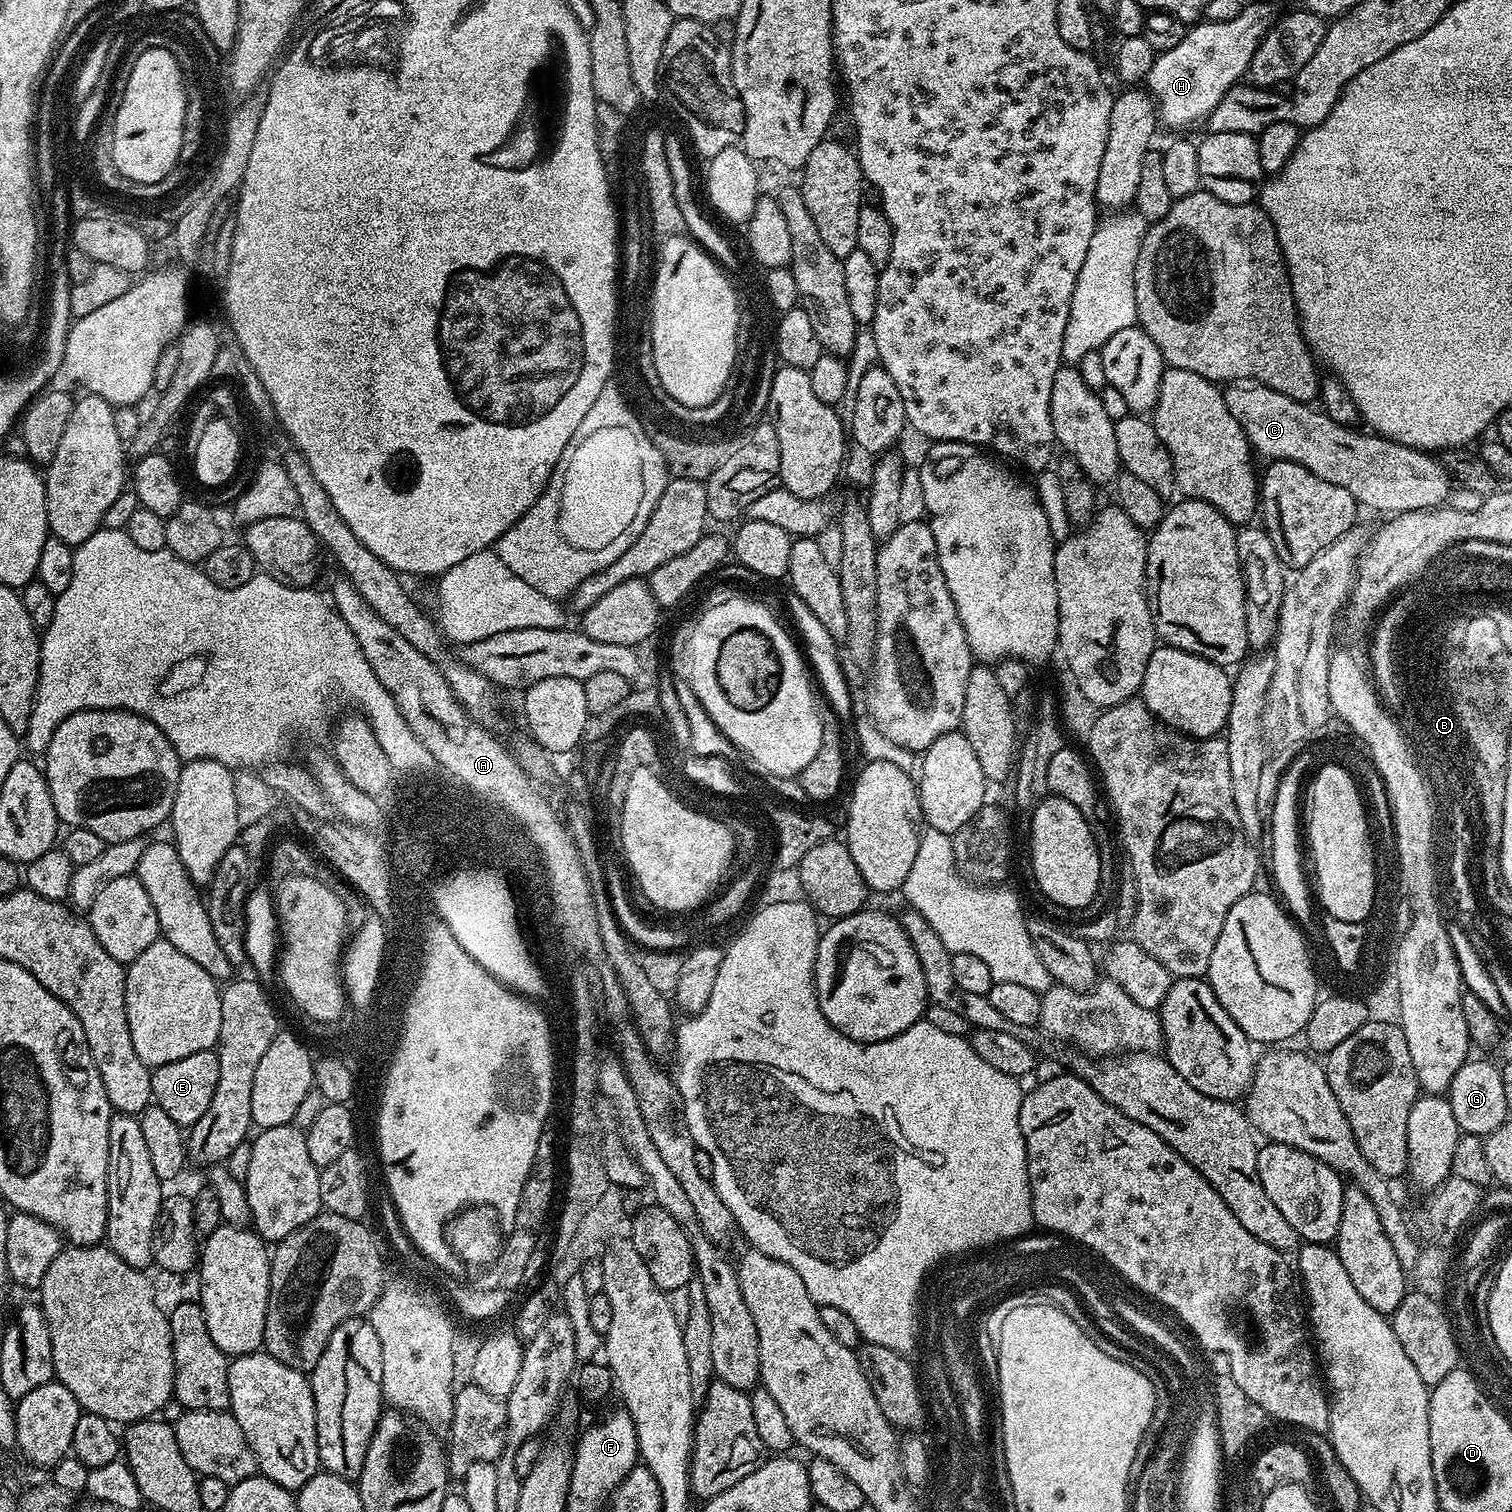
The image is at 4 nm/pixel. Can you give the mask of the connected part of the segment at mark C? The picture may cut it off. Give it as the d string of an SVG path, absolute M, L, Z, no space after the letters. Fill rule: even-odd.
M1256 380L1233 381L1227 385L1223 393L1227 408L1242 426L1249 447L1257 455L1260 453L1269 461L1298 462L1299 465L1306 466L1312 474L1317 474L1318 478L1325 478L1326 482L1342 486L1361 507L1366 506L1372 510L1388 512L1387 514L1397 514L1435 509L1449 499L1452 492L1451 476L1445 470L1443 463L1431 453L1396 443L1370 432L1360 434L1356 432L1357 429L1334 422L1321 409L1272 390Z

